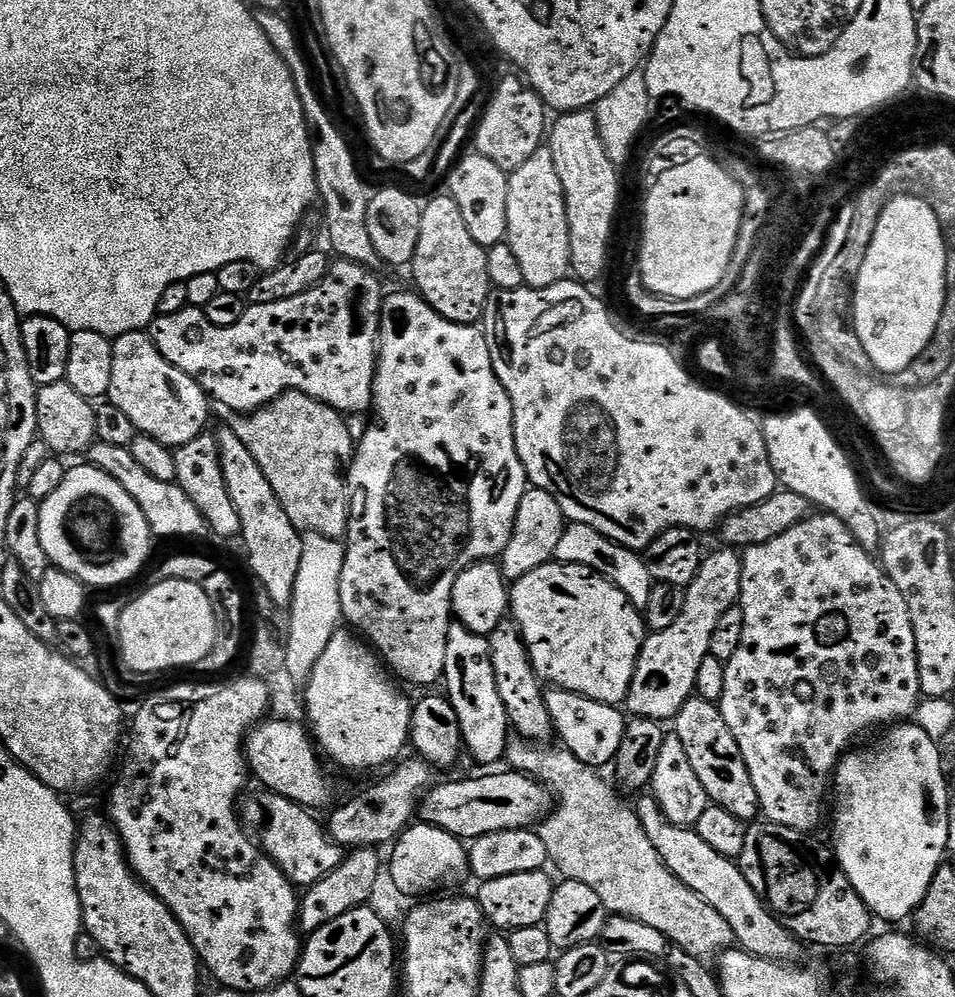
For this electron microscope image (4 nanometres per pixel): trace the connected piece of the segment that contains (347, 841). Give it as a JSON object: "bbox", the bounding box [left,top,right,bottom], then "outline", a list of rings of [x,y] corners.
{"bbox":[328,759,431,849],"outline":[[[405,759],[392,770],[394,772],[389,771],[386,778],[333,812],[328,821],[328,833],[337,844],[353,849],[378,848],[380,844],[393,843],[409,827],[423,794],[431,785],[426,762],[415,759]]]}

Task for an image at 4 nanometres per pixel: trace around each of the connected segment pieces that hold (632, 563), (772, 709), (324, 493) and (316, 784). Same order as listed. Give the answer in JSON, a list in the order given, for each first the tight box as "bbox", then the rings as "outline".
[{"bbox":[554,523,654,609],"outline":[[[569,523],[565,527],[564,533],[554,542],[556,548],[555,559],[561,564],[577,564],[586,566],[598,574],[602,574],[614,586],[626,594],[626,598],[632,605],[638,609],[643,609],[650,602],[650,594],[654,587],[654,572],[651,567],[644,565],[644,560],[639,551],[624,548],[609,536],[604,536],[591,528],[588,524]]]},{"bbox":[718,514,922,834],"outline":[[[831,514],[816,515],[820,516],[809,515],[792,528],[787,528],[785,532],[778,534],[778,538],[770,542],[743,549],[744,565],[738,601],[738,607],[744,611],[742,642],[738,650],[734,650],[732,657],[723,665],[724,693],[721,694],[720,700],[718,699],[722,718],[726,726],[730,726],[740,752],[744,755],[746,766],[749,767],[749,774],[752,775],[763,815],[768,815],[767,819],[773,824],[780,824],[783,828],[805,834],[811,834],[819,826],[820,819],[824,816],[824,795],[829,795],[830,781],[833,779],[836,766],[840,763],[841,757],[856,744],[855,740],[863,732],[868,732],[879,724],[892,726],[915,717],[922,701],[916,639],[910,622],[908,603],[900,592],[900,586],[889,578],[887,571],[881,567],[873,553],[867,552],[864,547],[856,543],[856,535],[842,520]]]},{"bbox":[234,392,354,541],"outline":[[[284,392],[266,407],[241,415],[237,420],[240,420],[234,424],[237,438],[246,445],[261,468],[266,482],[272,486],[282,510],[289,516],[297,531],[301,534],[324,535],[328,539],[339,541],[348,531],[350,515],[350,496],[342,475],[346,461],[354,452],[354,436],[352,440],[352,432],[344,421],[347,419],[335,408],[323,404],[313,396],[307,396],[305,392]]]},{"bbox":[246,718,332,810],"outline":[[[268,718],[257,723],[246,737],[246,764],[251,775],[253,772],[264,783],[263,787],[267,791],[277,792],[279,796],[285,796],[288,800],[309,810],[322,807],[332,796],[332,784],[328,781],[328,776],[324,773],[319,759],[321,760],[321,757],[318,755],[317,745],[303,723]]]}]

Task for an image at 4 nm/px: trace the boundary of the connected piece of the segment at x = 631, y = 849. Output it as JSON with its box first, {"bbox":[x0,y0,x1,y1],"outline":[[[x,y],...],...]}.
{"bbox":[506,743,734,962],"outline":[[[513,743],[506,753],[506,760],[507,763],[512,763],[509,765],[511,765],[515,771],[522,772],[526,776],[531,776],[532,779],[537,782],[549,782],[549,784],[559,792],[558,796],[560,798],[560,805],[558,805],[552,813],[550,813],[551,811],[547,813],[547,816],[549,815],[548,821],[546,821],[546,816],[543,823],[539,825],[538,831],[542,838],[542,842],[548,851],[549,861],[551,861],[553,865],[556,863],[557,870],[561,872],[559,875],[563,877],[563,879],[577,880],[578,882],[586,883],[586,886],[590,886],[590,890],[594,890],[594,894],[598,894],[598,898],[602,898],[604,908],[607,909],[611,915],[626,916],[630,919],[636,919],[638,922],[643,923],[646,926],[655,928],[655,930],[664,928],[662,934],[664,934],[671,943],[676,943],[682,948],[682,950],[686,950],[686,954],[696,956],[699,960],[705,962],[711,961],[711,956],[712,959],[719,957],[720,953],[727,952],[733,947],[734,937],[730,930],[730,926],[726,922],[726,918],[722,918],[718,914],[718,910],[714,910],[714,906],[710,906],[701,896],[694,894],[694,890],[690,890],[666,865],[664,865],[662,858],[658,854],[658,850],[654,850],[650,838],[646,838],[646,830],[642,830],[642,822],[637,818],[635,811],[633,811],[629,805],[627,808],[627,806],[624,805],[614,793],[612,793],[611,786],[600,777],[601,773],[597,771],[597,769],[592,768],[589,764],[583,764],[578,758],[574,758],[574,754],[563,746],[557,746],[557,748],[531,748],[528,744]]]}

